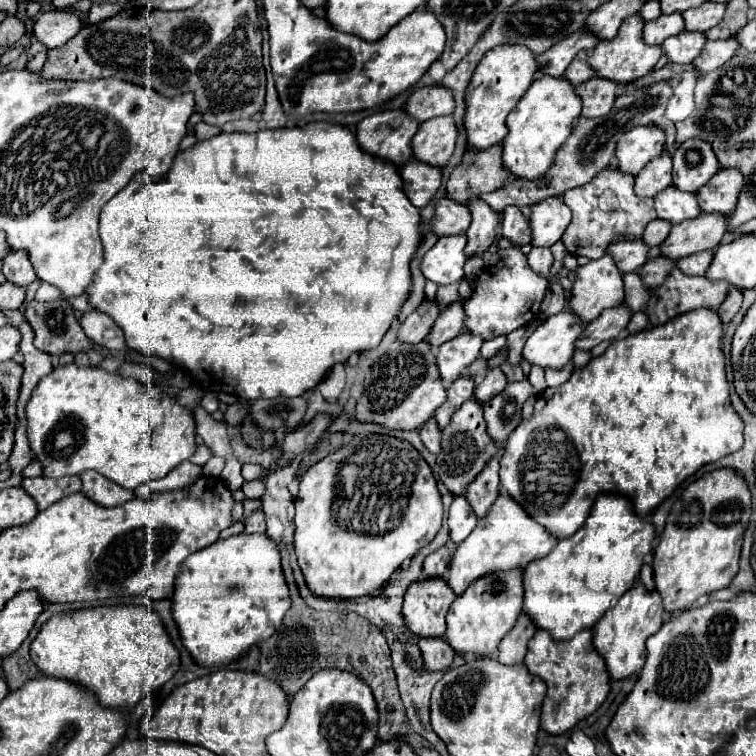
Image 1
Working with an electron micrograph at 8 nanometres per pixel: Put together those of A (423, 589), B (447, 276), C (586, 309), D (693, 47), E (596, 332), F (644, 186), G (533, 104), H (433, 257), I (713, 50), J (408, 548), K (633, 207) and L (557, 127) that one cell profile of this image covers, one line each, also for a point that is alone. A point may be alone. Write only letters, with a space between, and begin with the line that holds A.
A
B H
C
D
E
F
G L
I
J
K

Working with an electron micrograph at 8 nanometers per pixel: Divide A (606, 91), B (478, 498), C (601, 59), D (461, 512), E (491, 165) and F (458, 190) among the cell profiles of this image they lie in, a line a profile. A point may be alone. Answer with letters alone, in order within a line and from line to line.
A
B
C
D
E F

